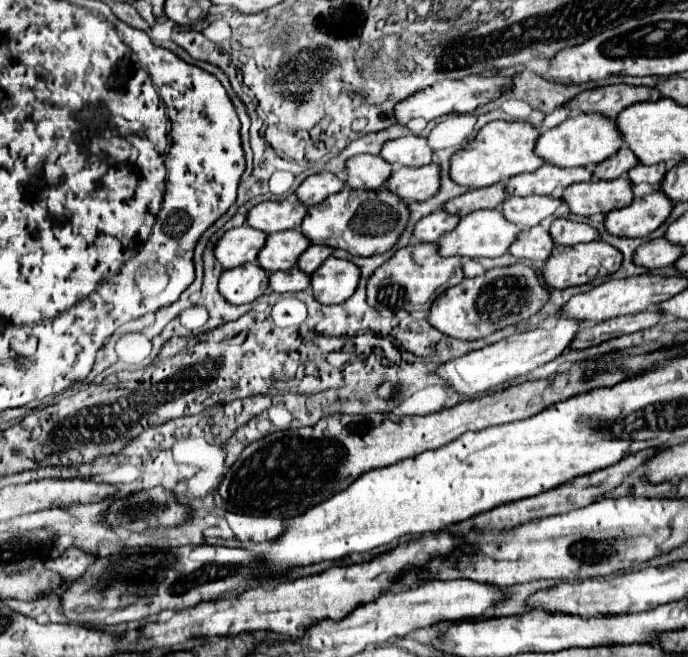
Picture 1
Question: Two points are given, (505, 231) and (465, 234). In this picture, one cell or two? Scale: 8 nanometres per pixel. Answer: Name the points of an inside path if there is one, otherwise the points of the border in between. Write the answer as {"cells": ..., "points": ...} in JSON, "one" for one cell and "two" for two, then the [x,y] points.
{"cells":"one","points":[[485,231]]}

